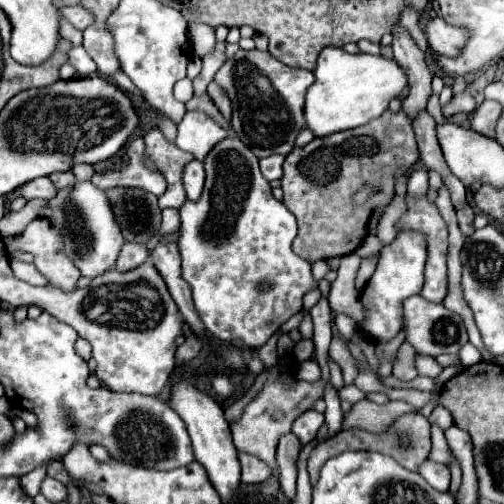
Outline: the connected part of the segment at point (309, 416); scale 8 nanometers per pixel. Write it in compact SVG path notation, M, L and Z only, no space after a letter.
M309 410L295 420L293 434L301 440L301 444L309 444L311 440L315 440L315 436L323 424L325 424L323 414L319 414L317 410Z

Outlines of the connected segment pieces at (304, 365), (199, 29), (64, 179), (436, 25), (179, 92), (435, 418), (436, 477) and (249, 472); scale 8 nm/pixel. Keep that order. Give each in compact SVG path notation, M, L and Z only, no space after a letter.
M309 359L297 364L298 380L306 380L308 382L315 382L321 377L321 369L314 359Z
M189 24L189 42L191 42L193 54L203 58L215 48L215 30L207 24Z
M61 172L61 174L51 174L49 176L51 182L57 186L57 188L65 188L65 186L73 186L77 184L77 178L73 172Z
M425 18L425 32L429 40L429 48L433 52L441 52L445 56L457 56L465 44L465 30L449 26L443 18Z
M181 78L175 84L175 98L179 102L187 102L191 96L193 96L193 84L191 84L191 80L189 78Z
M437 406L437 408L431 412L429 422L435 424L435 426L439 426L441 430L447 430L447 428L453 424L453 418L451 418L451 414L449 414L443 406Z
M427 460L423 466L417 468L417 472L419 472L435 490L439 490L439 492L447 492L447 490L449 490L451 474L449 474L449 468L447 468L447 466Z
M239 454L239 462L241 462L243 484L259 484L269 478L269 468L259 458L253 458L249 454Z

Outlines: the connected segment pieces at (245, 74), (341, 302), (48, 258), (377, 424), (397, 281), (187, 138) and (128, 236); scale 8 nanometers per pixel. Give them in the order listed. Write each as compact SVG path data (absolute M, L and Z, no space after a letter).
M239 50L219 68L215 82L231 98L231 124L239 140L245 142L245 146L249 146L257 158L271 154L289 154L293 150L295 138L305 126L303 104L307 88L315 82L313 72L291 68L273 58L269 52Z
M349 254L349 256L341 258L339 270L337 270L337 280L331 284L331 292L329 292L331 310L349 314L357 324L362 323L364 319L359 294L355 290L355 276L357 276L359 264L361 264L361 258L357 254Z
M35 218L33 222L27 224L27 228L23 230L23 234L19 234L17 240L5 240L7 244L7 250L13 252L13 250L23 250L23 252L29 252L33 254L33 264L37 266L37 270L57 288L65 290L65 292L71 292L75 290L75 284L79 280L79 270L77 266L71 262L71 258L65 254L65 244L63 244L63 236L61 236L61 230L57 228L57 224L53 222L53 218Z
M361 400L357 402L351 412L345 416L345 422L343 422L343 430L345 428L363 428L367 432L373 432L373 434L381 434L385 432L399 416L403 414L409 414L409 412L417 412L415 406L407 404L407 402L387 402L383 406L371 402L371 400Z
M401 230L397 238L389 246L383 248L377 270L361 294L361 302L365 306L369 340L387 342L403 330L403 318L401 318L403 300L421 292L423 282L425 282L425 276L423 276L425 262L427 262L427 240L421 232Z
M187 112L177 126L175 146L193 154L195 160L205 160L211 148L223 138L227 138L227 130L213 122L205 112Z
M123 186L109 188L109 190L105 190L105 194L111 202L115 220L123 232L125 242L131 242L131 240L133 242L149 242L153 236L159 234L159 230L161 230L161 208L157 206L155 194L145 192L141 188L123 188Z

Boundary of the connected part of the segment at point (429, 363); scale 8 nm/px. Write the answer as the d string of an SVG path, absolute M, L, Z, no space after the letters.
M419 354L417 356L417 360L415 360L415 364L417 364L417 370L419 370L419 374L421 376L431 376L431 378L437 378L439 374L441 374L441 366L431 358L431 356L423 356L423 354Z

